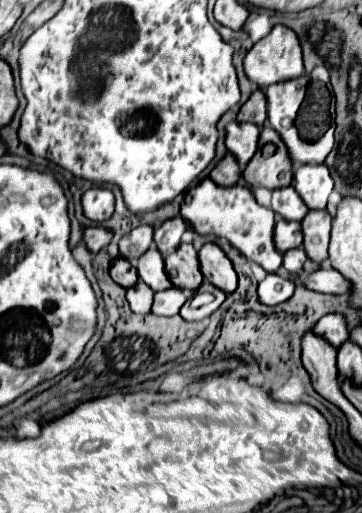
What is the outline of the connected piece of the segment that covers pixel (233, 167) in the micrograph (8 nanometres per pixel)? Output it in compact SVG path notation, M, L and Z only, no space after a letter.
M227 152L227 154L217 162L217 166L211 170L209 176L211 176L213 182L217 182L219 186L233 186L233 184L237 184L239 176L241 176L241 170L239 170L237 160Z

